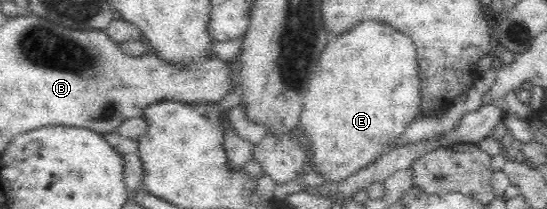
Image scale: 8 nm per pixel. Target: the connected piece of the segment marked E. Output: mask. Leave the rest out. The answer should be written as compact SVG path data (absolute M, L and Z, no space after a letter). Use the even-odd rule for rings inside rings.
M366 21L356 25L350 32L343 35L330 38L327 47L323 50L321 57L317 62L317 69L311 78L309 89L304 95L303 109L298 123L298 129L303 133L309 143L309 149L312 151L313 158L311 158L311 169L318 173L324 179L325 185L341 185L348 177L355 175L358 171L369 167L371 163L382 158L389 150L403 145L405 142L405 129L422 115L421 109L421 90L420 79L418 76L418 65L415 53L415 46L409 37L405 34L395 31L393 27L381 22Z

